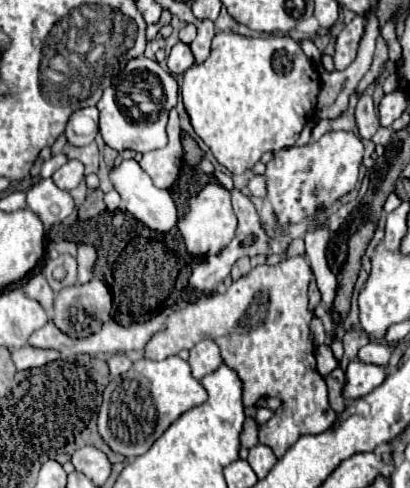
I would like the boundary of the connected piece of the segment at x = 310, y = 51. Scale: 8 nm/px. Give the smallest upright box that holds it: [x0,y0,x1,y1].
[299,40,324,74]

